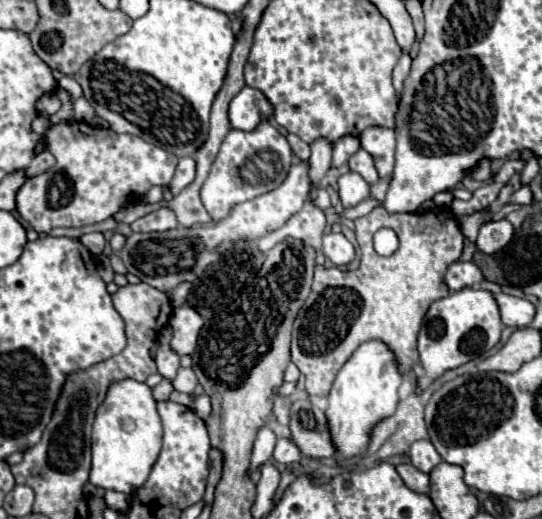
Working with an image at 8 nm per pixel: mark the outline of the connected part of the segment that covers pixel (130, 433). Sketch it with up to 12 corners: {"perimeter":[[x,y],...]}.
{"perimeter":[[109,387],[93,423],[95,487],[135,493],[161,451],[151,389]]}

